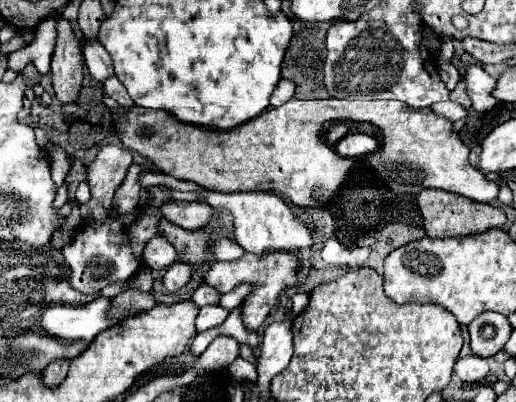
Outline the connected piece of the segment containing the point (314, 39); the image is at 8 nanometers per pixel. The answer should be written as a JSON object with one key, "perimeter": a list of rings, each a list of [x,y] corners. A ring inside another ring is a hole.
{"perimeter":[[[309,27],[291,39],[283,61],[283,77],[297,83],[297,99],[327,99],[329,93],[323,85],[325,63],[325,29]]]}

